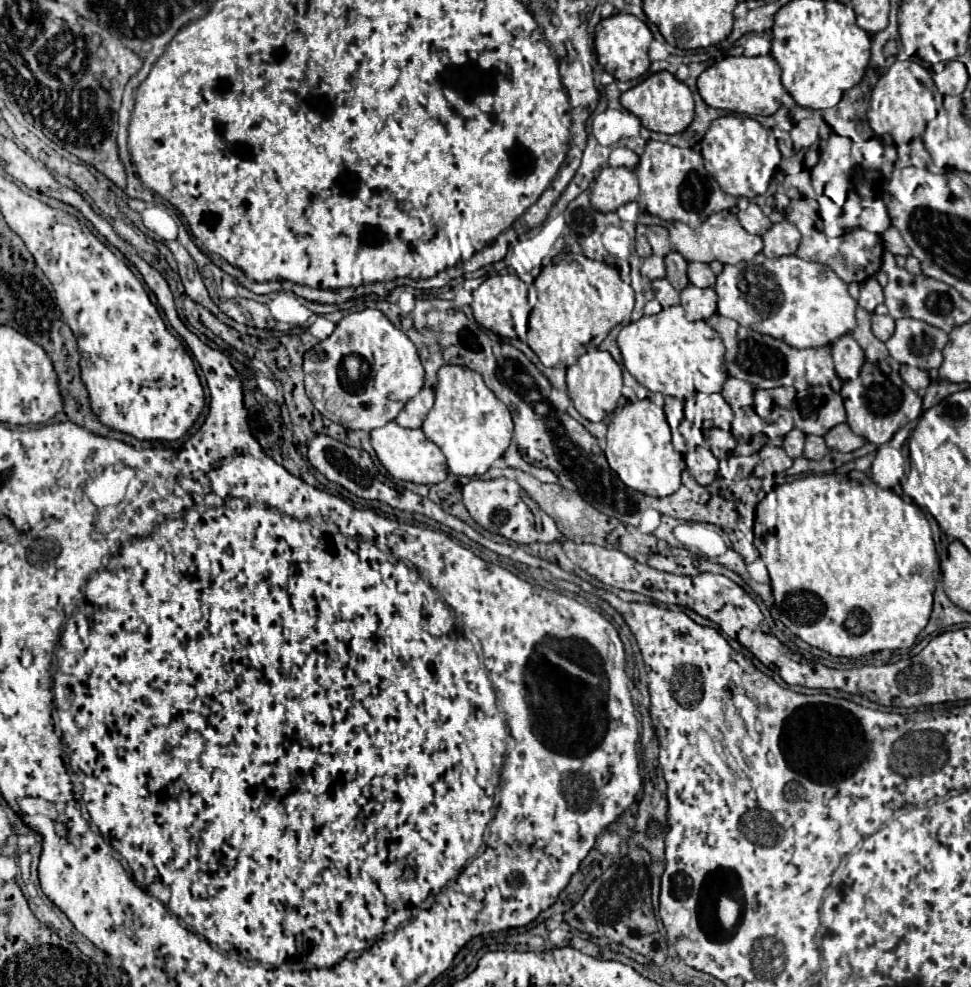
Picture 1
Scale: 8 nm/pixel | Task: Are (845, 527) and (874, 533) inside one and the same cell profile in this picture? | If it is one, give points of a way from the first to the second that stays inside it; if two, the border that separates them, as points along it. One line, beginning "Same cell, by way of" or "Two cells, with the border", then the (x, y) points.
Same cell, by way of (861, 530), (869, 545)

